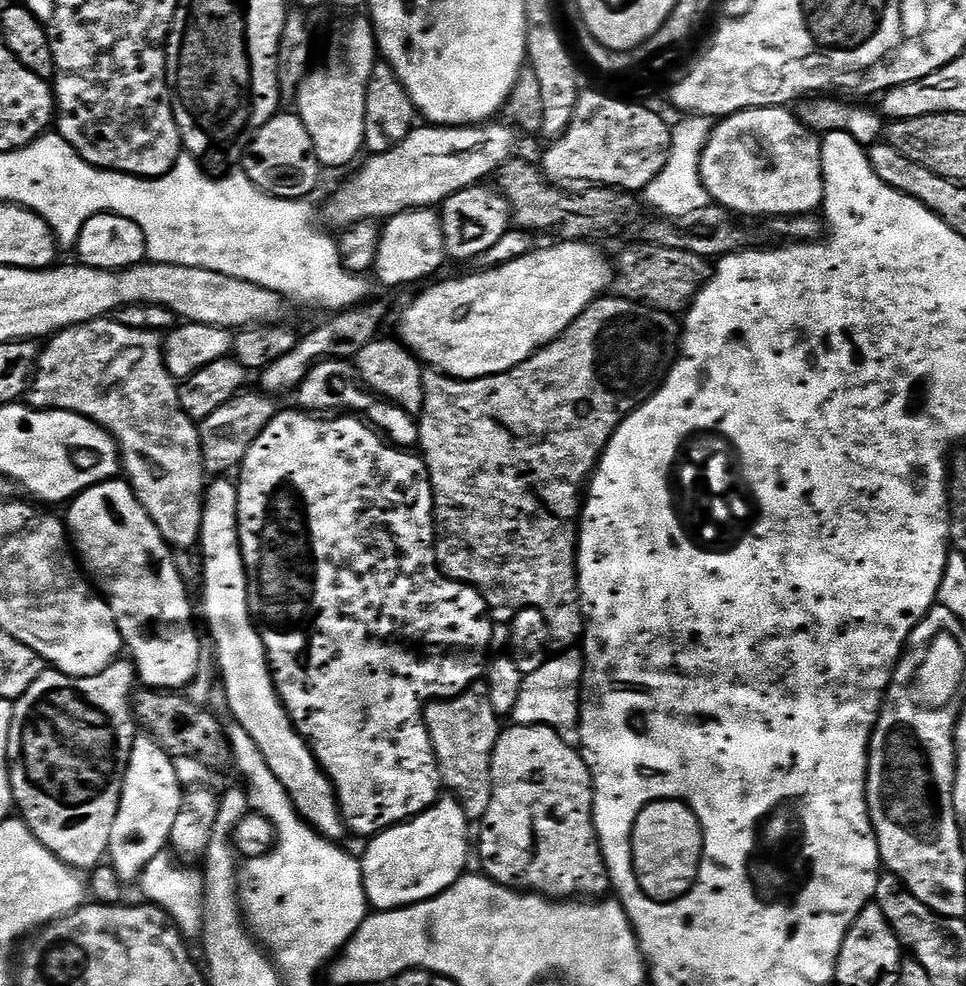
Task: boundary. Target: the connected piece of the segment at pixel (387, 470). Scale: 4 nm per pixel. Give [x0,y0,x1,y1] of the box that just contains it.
[236,410,494,838]

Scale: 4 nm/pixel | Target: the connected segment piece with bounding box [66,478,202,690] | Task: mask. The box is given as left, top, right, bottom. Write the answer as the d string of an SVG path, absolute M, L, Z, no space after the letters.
M127 479L103 480L85 492L72 497L67 505L66 528L74 545L75 555L83 571L90 577L101 596L108 601L116 619L124 648L133 664L141 685L157 690L184 690L200 670L200 636L192 621L190 589L184 585L173 549L162 538L156 523L138 502L136 491Z

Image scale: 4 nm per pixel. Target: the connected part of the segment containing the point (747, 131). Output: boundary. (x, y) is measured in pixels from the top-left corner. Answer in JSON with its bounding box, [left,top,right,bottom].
[700,107,824,218]

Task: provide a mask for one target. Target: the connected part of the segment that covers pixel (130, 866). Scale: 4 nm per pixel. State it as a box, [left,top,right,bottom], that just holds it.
[107,735,185,881]

